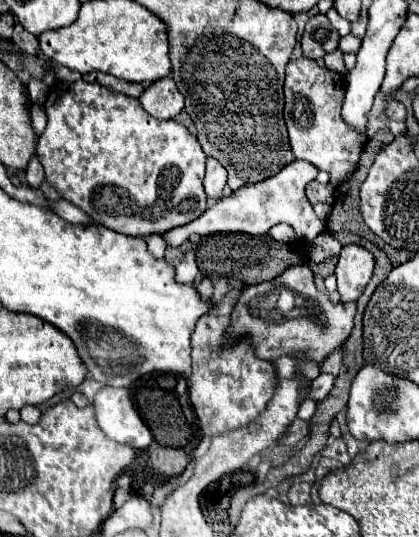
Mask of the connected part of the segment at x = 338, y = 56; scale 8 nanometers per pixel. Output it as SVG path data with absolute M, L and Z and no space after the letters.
M340 49L332 53L328 53L323 57L326 67L332 71L343 73L346 71L344 65L344 53Z

